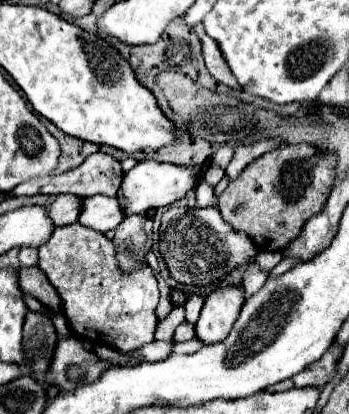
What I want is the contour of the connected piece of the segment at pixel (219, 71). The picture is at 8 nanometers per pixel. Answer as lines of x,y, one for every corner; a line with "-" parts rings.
201,22
195,24
193,30
195,30
195,34
199,36
199,40
201,40
201,44
203,44
203,58
205,58
205,64
207,64
209,74
211,74
217,82
223,82
223,84
227,84
227,86
233,88
233,90
241,90
241,86
237,86
237,82
233,80
233,74
229,72
229,66
225,64
225,58
221,56
221,50
217,48
217,42
213,42
213,40
205,34
203,24
201,24

